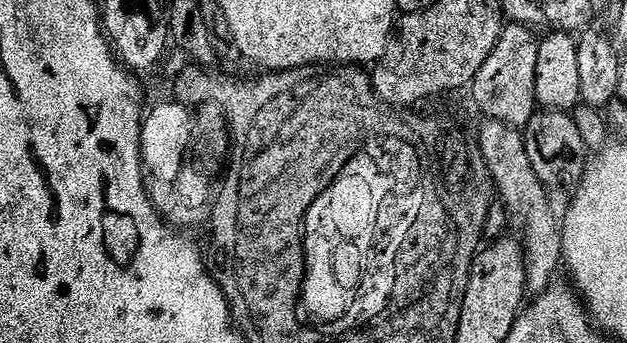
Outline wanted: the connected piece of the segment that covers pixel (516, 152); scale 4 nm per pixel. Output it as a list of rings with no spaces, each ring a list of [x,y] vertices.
[[[488,119],[480,129],[478,144],[492,173],[498,197],[508,204],[508,209],[524,224],[523,244],[526,248],[528,263],[528,288],[539,295],[549,288],[556,268],[562,265],[562,229],[554,225],[557,214],[548,202],[549,190],[538,179],[530,163],[528,142],[525,134],[517,126],[507,125],[505,121]]]

